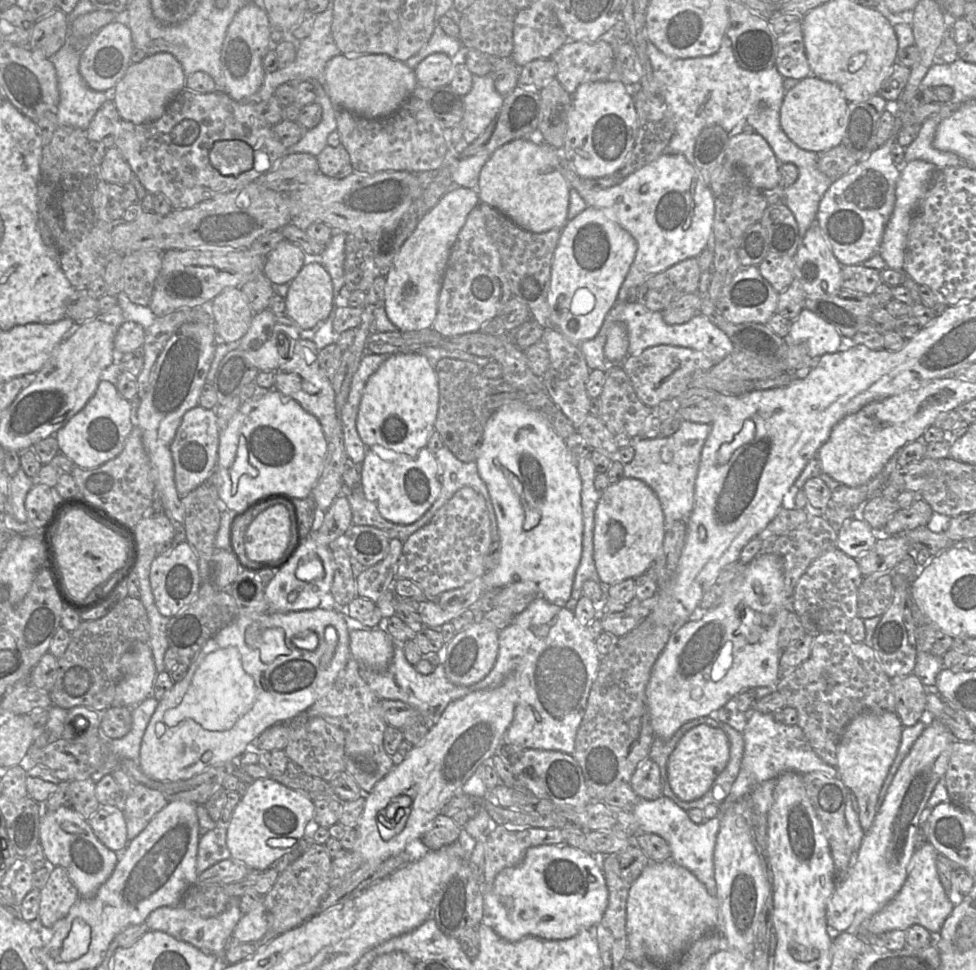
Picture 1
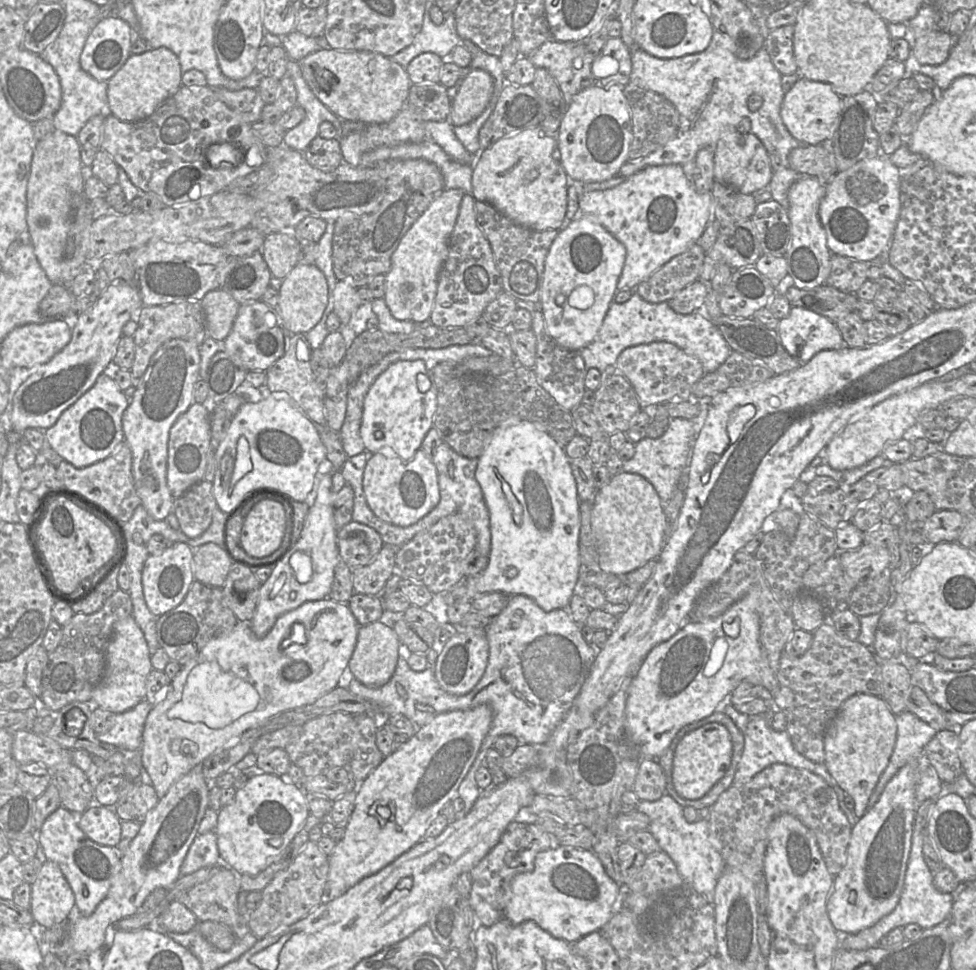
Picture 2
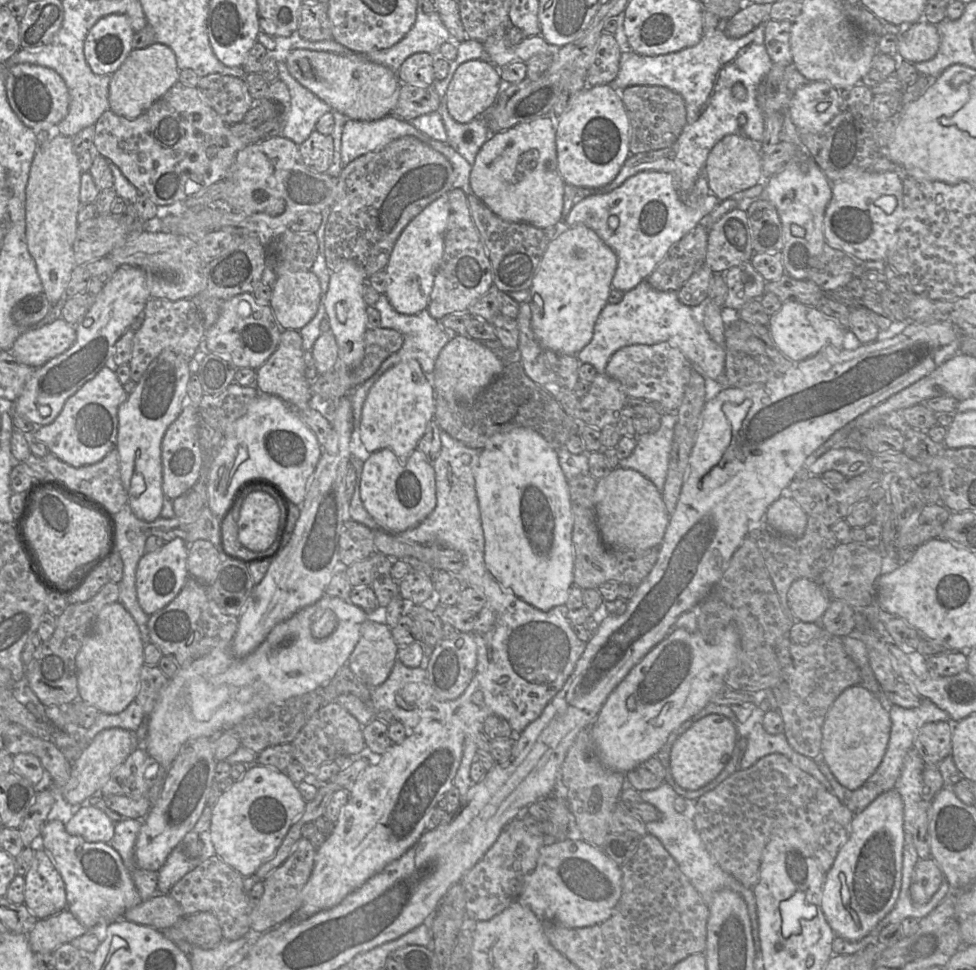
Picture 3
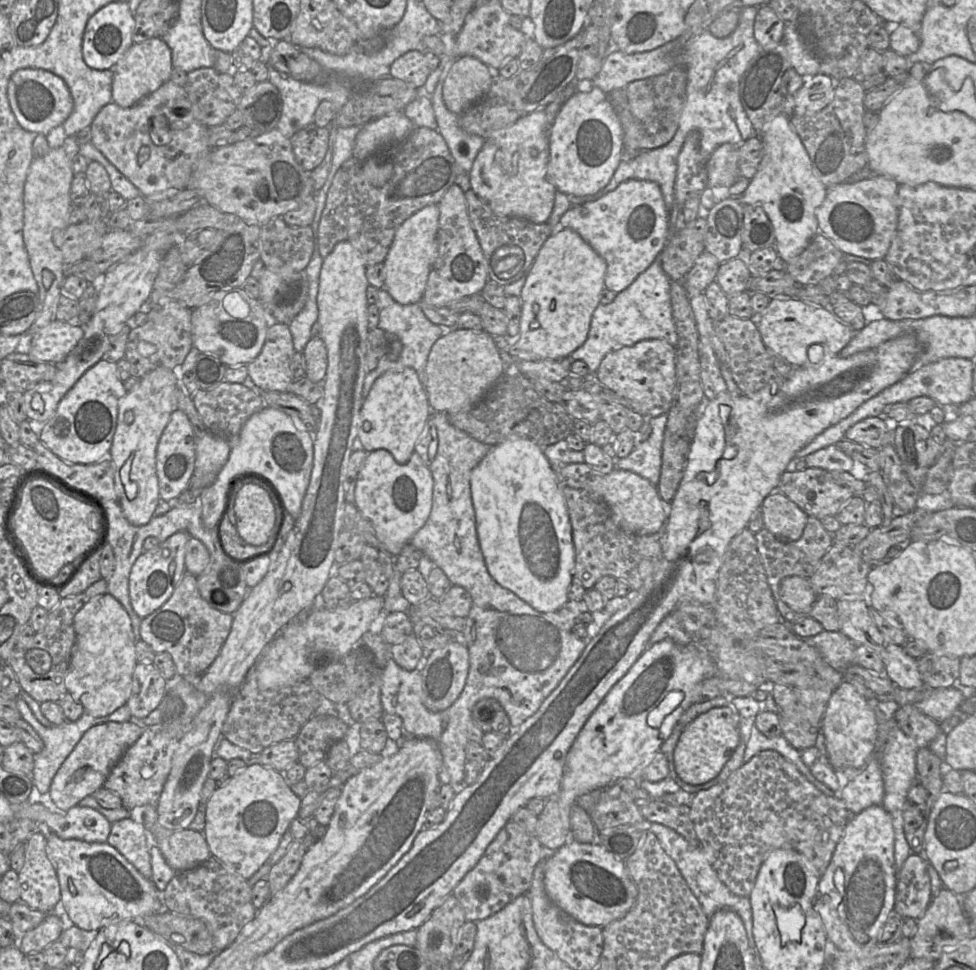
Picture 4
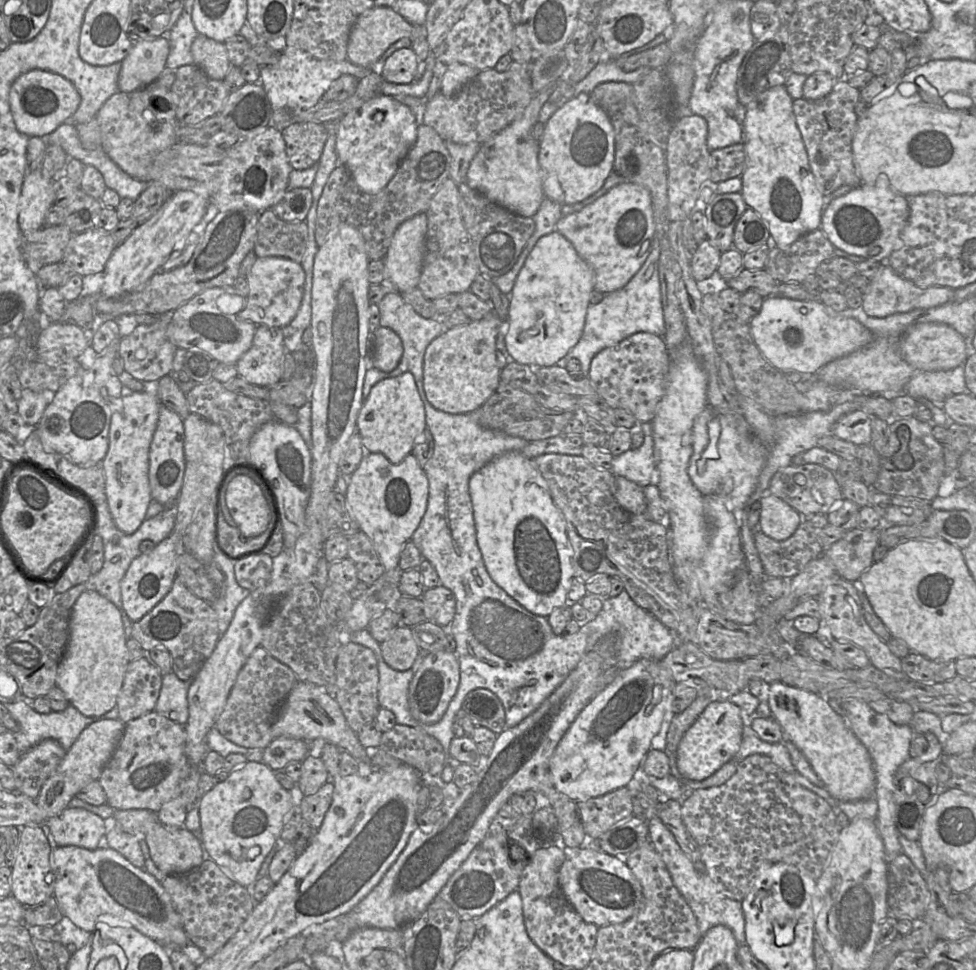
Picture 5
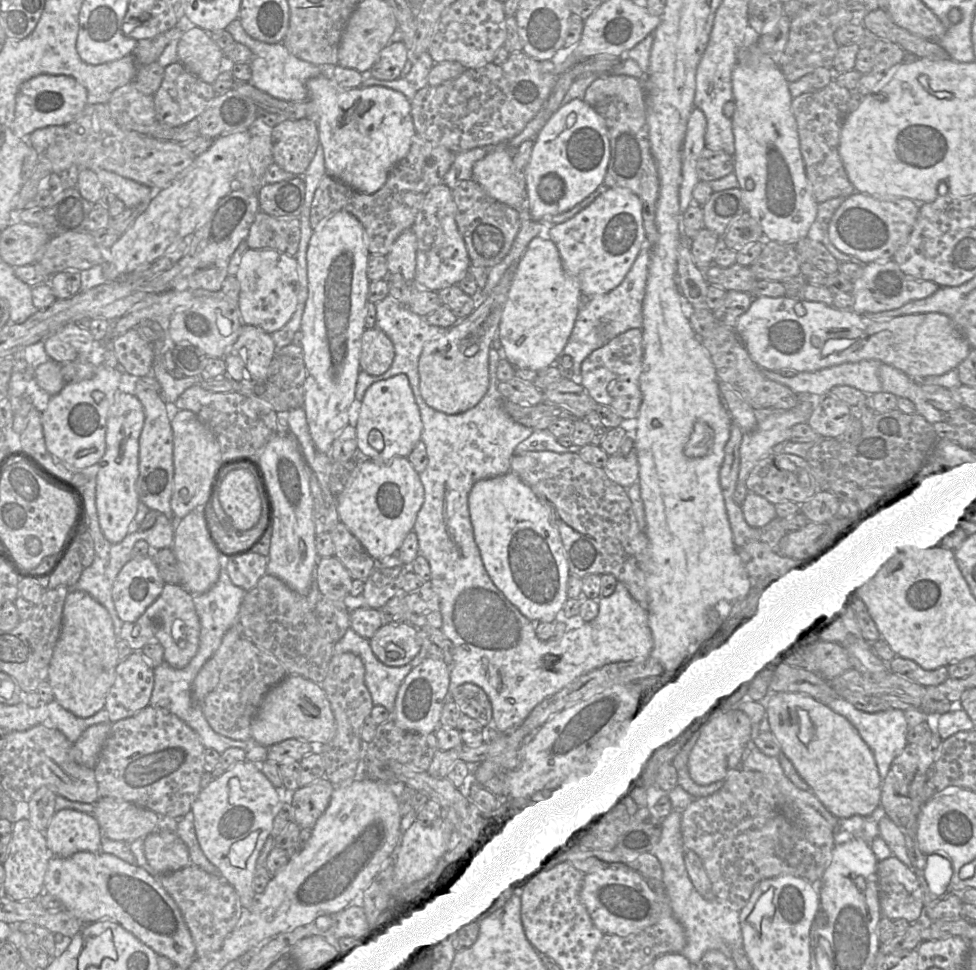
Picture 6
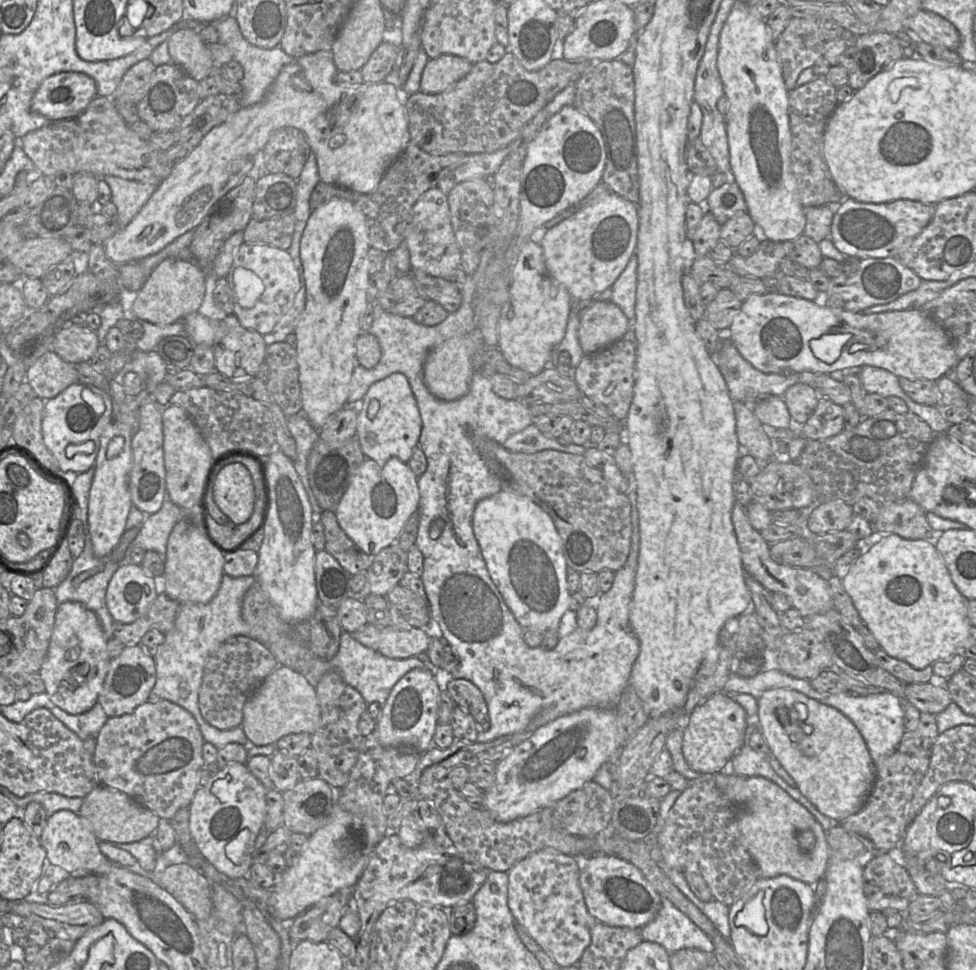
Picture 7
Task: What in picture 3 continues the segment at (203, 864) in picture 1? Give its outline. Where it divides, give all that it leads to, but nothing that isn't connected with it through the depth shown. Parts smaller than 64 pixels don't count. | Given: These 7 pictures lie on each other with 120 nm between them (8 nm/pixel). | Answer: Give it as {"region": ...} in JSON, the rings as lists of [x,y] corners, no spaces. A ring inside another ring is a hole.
{"region":[[[209,831],[199,833],[199,835],[204,844],[204,854],[197,858],[189,858],[183,851],[182,843],[175,847],[157,871],[157,893],[168,894],[177,881],[198,866],[206,857],[214,854]]]}

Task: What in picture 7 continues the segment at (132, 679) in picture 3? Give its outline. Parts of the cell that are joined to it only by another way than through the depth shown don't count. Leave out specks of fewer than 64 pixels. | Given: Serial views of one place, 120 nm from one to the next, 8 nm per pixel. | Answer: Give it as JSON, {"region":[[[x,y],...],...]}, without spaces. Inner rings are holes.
{"region":[[[78,602],[59,604],[47,655],[39,671],[45,692],[54,705],[71,715],[77,715],[87,712],[98,702],[111,661],[107,641],[93,611]]]}

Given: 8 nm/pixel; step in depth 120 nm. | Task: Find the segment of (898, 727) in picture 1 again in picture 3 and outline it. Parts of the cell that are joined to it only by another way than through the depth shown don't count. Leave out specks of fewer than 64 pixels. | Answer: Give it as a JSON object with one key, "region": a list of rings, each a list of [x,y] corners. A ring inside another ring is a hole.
{"region":[[[860,684],[846,688],[833,702],[822,727],[822,759],[838,782],[850,791],[861,787],[876,771],[887,750],[891,732],[889,711]]]}

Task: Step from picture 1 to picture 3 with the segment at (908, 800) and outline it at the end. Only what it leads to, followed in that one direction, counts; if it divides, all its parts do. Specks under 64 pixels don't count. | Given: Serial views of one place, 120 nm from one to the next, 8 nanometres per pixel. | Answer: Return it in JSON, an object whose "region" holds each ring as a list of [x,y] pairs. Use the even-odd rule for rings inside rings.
{"region":[[[895,788],[854,815],[849,839],[826,873],[822,891],[821,908],[836,937],[859,941],[894,908],[902,885],[903,821],[904,804]]]}

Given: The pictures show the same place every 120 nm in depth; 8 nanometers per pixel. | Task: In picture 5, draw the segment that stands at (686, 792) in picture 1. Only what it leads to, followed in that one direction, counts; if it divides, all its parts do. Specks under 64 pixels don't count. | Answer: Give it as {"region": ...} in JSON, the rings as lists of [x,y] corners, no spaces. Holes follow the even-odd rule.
{"region":[[[715,701],[706,706],[683,735],[676,752],[676,765],[684,778],[702,781],[734,759],[740,749],[744,731],[741,709],[730,701]]]}

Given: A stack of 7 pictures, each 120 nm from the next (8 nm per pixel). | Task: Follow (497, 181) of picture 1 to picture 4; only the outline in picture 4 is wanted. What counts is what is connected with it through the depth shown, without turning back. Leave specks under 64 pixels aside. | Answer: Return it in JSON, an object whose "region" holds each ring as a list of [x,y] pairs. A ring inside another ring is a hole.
{"region":[[[545,109],[524,114],[514,124],[486,138],[469,173],[471,189],[499,215],[545,223],[553,210],[557,191],[547,179],[549,158]]]}

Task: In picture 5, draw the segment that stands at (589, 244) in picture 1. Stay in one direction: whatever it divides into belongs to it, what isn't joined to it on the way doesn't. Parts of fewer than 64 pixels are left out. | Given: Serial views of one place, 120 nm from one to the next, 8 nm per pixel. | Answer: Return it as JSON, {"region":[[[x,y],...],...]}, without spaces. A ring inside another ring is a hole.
{"region":[[[558,231],[541,237],[527,256],[510,295],[506,349],[518,363],[551,367],[581,338],[590,296],[594,290],[591,266]]]}

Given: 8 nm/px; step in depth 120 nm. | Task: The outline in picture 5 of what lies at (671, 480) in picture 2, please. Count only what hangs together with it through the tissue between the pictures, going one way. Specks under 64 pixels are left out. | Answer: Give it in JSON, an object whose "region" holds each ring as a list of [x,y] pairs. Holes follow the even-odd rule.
{"region":[[[652,422],[641,423],[644,442],[636,449],[629,449],[618,457],[614,457],[612,473],[624,477],[644,488],[650,484],[657,486],[656,459]]]}

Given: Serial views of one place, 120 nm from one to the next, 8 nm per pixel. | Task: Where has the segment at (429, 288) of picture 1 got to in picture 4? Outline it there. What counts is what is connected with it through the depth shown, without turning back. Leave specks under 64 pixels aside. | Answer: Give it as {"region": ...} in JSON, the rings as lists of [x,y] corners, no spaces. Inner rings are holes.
{"region":[[[438,205],[424,207],[404,221],[397,229],[384,260],[384,289],[401,305],[417,304],[423,300],[429,273],[438,257]]]}

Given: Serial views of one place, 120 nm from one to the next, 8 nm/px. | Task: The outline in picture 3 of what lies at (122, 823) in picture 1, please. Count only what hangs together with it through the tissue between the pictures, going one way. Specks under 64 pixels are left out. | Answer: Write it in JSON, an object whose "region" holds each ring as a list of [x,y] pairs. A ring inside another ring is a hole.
{"region":[[[83,805],[65,823],[65,829],[69,834],[81,836],[88,842],[110,843],[115,833],[115,822],[103,810]]]}

